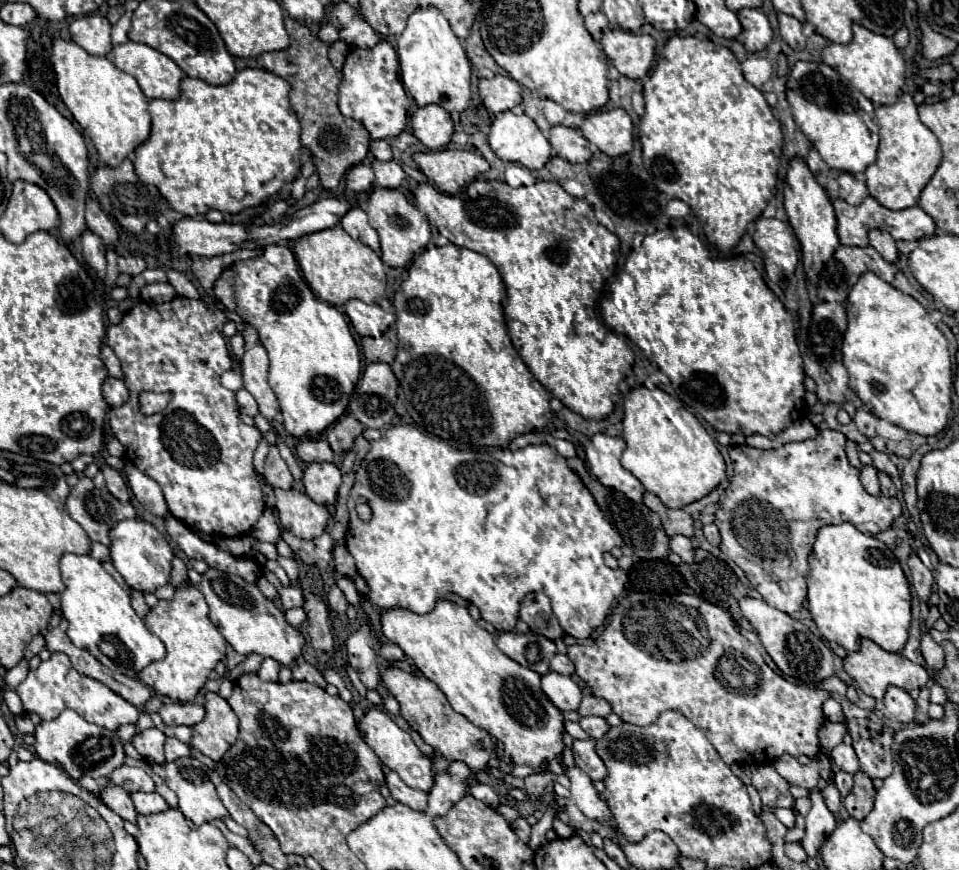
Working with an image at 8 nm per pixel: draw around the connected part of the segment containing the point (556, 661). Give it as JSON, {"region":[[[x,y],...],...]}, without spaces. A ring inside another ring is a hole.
{"region":[[[557,653],[553,657],[553,661],[551,661],[551,671],[561,673],[561,675],[573,675],[575,673],[575,665],[573,665],[573,661],[567,655]]]}

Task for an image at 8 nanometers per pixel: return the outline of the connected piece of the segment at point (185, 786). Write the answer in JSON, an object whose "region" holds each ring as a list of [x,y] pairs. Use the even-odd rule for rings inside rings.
{"region":[[[193,757],[171,761],[171,763],[163,763],[163,765],[153,765],[153,771],[161,779],[165,779],[165,783],[169,785],[169,789],[173,789],[177,793],[177,797],[179,797],[179,809],[183,811],[183,815],[187,819],[191,819],[195,825],[201,825],[201,823],[207,823],[207,821],[213,821],[213,819],[221,819],[221,817],[227,815],[225,805],[219,801],[219,797],[215,793],[213,781],[205,775],[203,769],[205,767],[197,759],[193,759]]]}

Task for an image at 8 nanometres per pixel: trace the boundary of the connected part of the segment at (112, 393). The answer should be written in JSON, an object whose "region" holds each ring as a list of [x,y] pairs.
{"region":[[[107,377],[105,383],[103,383],[103,395],[105,395],[105,401],[111,407],[117,407],[117,405],[123,405],[127,401],[129,391],[127,391],[127,385],[125,385],[123,379]]]}

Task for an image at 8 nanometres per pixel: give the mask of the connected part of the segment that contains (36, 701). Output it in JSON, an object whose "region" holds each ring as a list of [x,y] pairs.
{"region":[[[53,653],[49,661],[41,661],[41,665],[35,671],[29,671],[27,679],[21,681],[15,691],[21,697],[25,711],[37,713],[43,721],[55,719],[63,709],[73,709],[89,723],[115,731],[125,723],[137,723],[141,715],[137,707],[119,697],[115,691],[107,689],[107,685],[91,677],[83,677],[79,671],[75,671],[65,653]]]}

